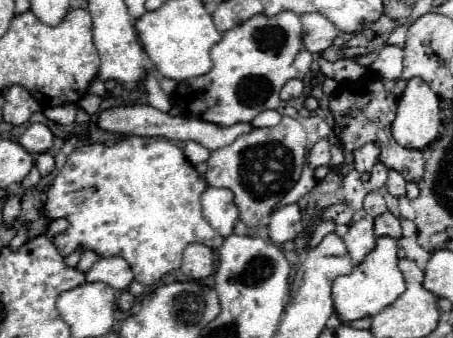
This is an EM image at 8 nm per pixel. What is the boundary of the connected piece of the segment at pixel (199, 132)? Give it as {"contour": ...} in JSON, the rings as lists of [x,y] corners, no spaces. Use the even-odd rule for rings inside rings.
{"contour":[[[121,106],[121,108],[111,108],[111,110],[102,111],[97,119],[97,126],[109,132],[121,132],[121,134],[135,134],[135,136],[155,136],[155,138],[167,138],[175,142],[187,142],[195,140],[203,144],[209,150],[223,148],[231,144],[237,136],[247,134],[253,130],[249,122],[243,124],[233,124],[231,128],[219,128],[217,124],[207,124],[203,120],[191,120],[185,116],[171,116],[165,112],[159,112],[153,106]]]}

